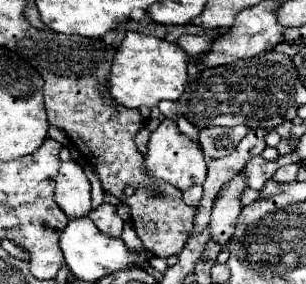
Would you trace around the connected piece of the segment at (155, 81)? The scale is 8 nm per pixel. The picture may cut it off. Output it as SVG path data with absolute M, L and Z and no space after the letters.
M129 31L117 49L111 65L109 93L125 107L147 105L153 109L159 101L177 101L187 87L187 67L191 57L175 43L163 41L155 35L143 35Z

